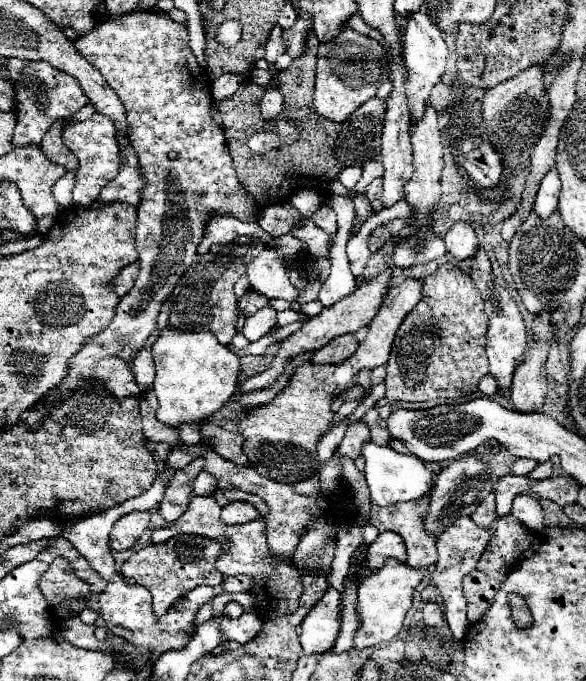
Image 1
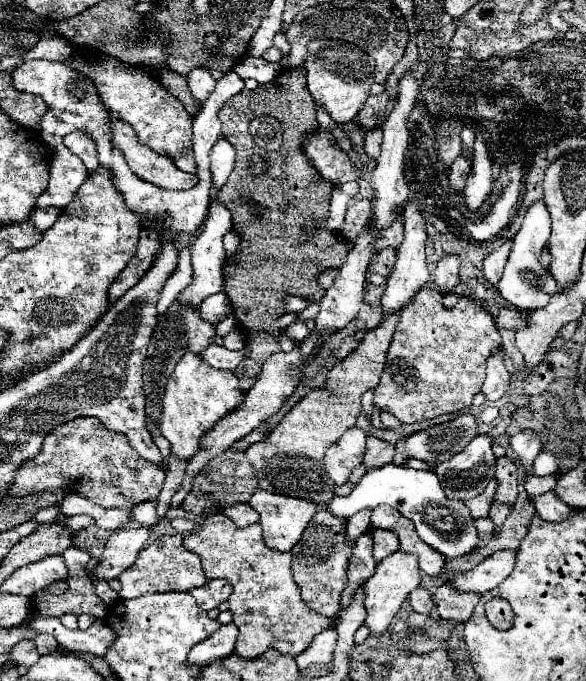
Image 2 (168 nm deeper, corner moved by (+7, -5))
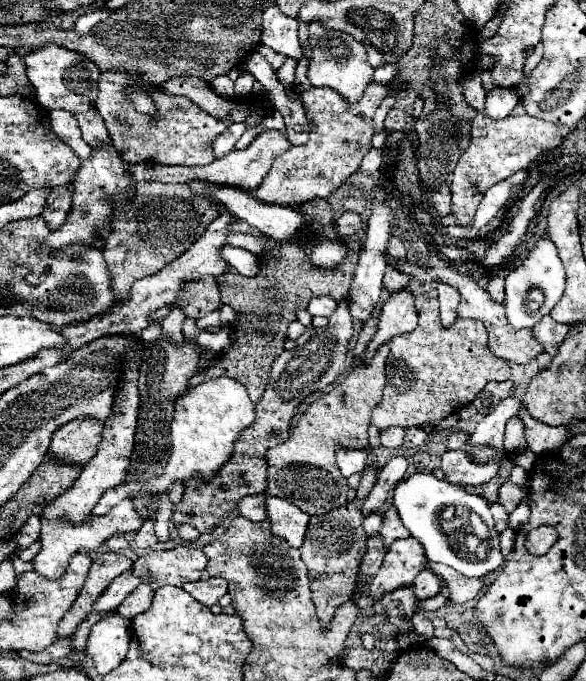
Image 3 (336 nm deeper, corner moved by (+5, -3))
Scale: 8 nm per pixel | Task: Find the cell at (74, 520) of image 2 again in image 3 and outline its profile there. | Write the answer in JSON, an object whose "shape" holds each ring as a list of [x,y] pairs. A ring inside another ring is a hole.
{"shape":[[[211,379],[195,389],[185,391],[177,399],[177,411],[171,423],[171,459],[165,467],[163,475],[159,479],[146,482],[133,482],[127,485],[117,485],[115,489],[109,489],[97,505],[93,507],[93,515],[103,515],[111,507],[115,507],[125,495],[143,493],[143,491],[169,491],[175,481],[187,483],[189,479],[201,479],[209,481],[217,469],[223,467],[223,463],[233,455],[233,445],[239,439],[239,435],[253,425],[255,421],[255,405],[249,399],[245,387],[237,383],[235,379]]]}

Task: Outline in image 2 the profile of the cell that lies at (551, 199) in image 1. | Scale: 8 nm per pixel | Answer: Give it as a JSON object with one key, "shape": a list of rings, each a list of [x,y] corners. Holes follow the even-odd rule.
{"shape":[[[539,199],[529,205],[523,217],[523,225],[513,239],[513,249],[505,265],[505,273],[499,281],[501,297],[507,299],[511,305],[515,305],[519,311],[533,311],[533,309],[545,307],[549,303],[549,297],[559,289],[555,279],[539,265],[539,253],[541,253],[541,247],[547,245],[549,233],[551,233],[551,217],[547,213],[543,199]]]}

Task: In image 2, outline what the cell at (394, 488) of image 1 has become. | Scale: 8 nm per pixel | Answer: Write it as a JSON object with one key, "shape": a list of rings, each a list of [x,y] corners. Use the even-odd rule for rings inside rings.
{"shape":[[[393,463],[369,469],[363,475],[363,479],[355,485],[351,495],[331,499],[331,503],[327,503],[327,509],[335,517],[349,519],[363,509],[377,509],[379,505],[395,507],[403,517],[411,519],[415,523],[417,535],[445,557],[453,559],[453,557],[467,555],[477,545],[475,521],[471,519],[469,509],[463,505],[463,501],[451,503],[445,497],[443,487],[439,485],[439,479],[433,471],[417,471],[417,469],[409,469]]]}

